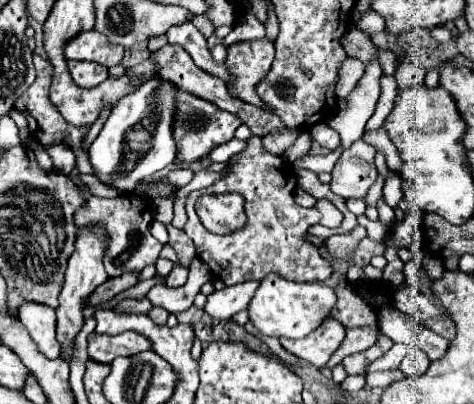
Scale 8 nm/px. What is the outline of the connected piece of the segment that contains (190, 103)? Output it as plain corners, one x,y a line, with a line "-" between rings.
184,90
178,92
178,110
176,110
176,120
174,120
174,138
178,144
178,158
176,162
194,162
198,158
204,158
214,146
224,144
234,138
234,130
242,122
230,114
220,110
216,104
210,104
198,96
192,96

